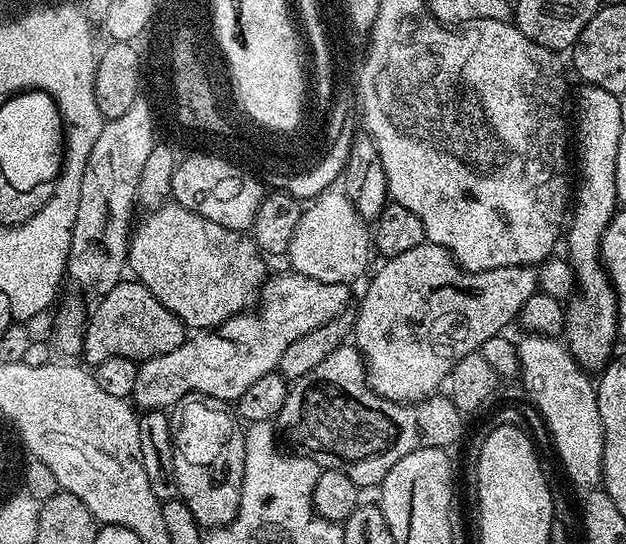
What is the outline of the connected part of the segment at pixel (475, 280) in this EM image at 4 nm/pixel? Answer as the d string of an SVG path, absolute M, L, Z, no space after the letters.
M425 242L406 250L406 254L389 256L384 265L371 273L372 281L355 309L354 344L364 357L368 384L382 398L399 404L414 404L437 395L454 366L466 354L480 351L486 338L505 331L508 323L519 317L522 306L538 291L538 272L527 264L502 266L485 272L463 268L442 246Z

